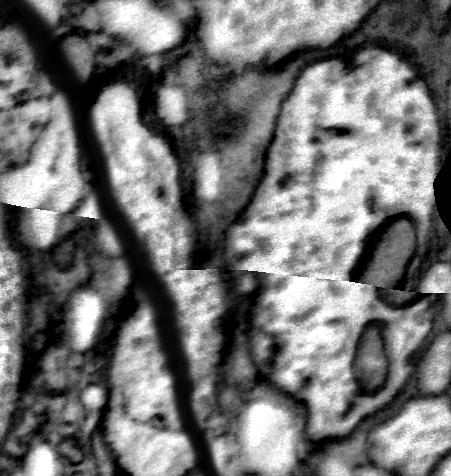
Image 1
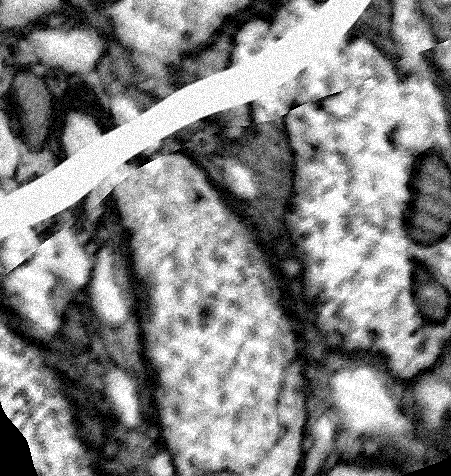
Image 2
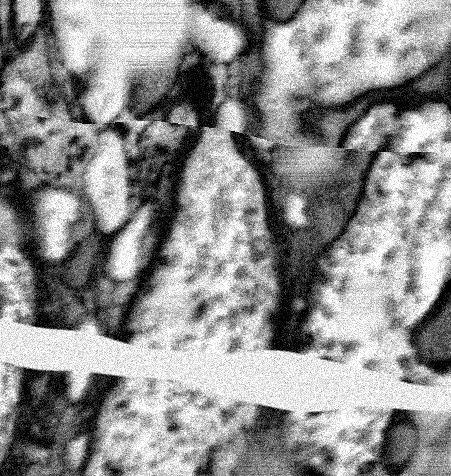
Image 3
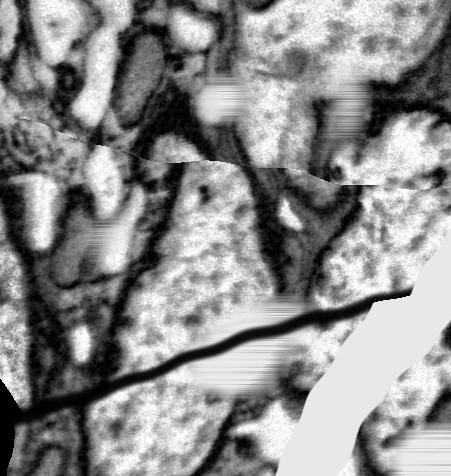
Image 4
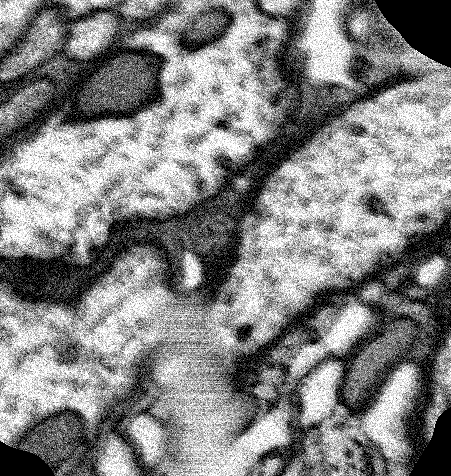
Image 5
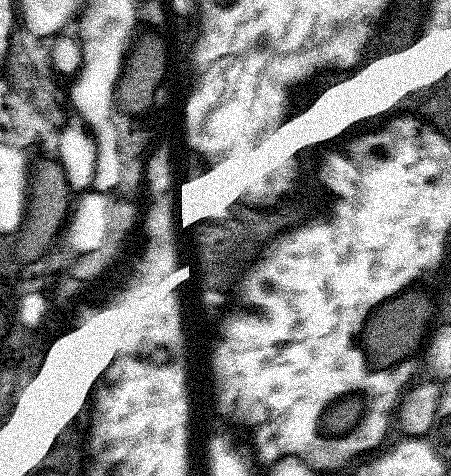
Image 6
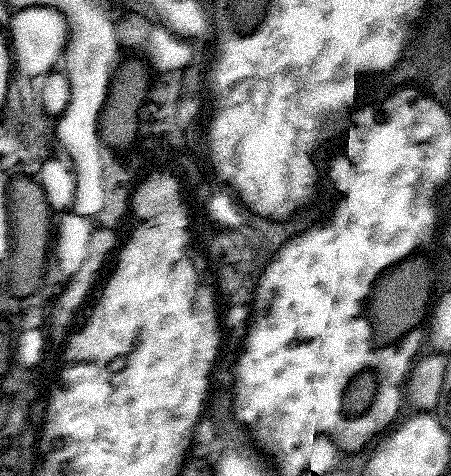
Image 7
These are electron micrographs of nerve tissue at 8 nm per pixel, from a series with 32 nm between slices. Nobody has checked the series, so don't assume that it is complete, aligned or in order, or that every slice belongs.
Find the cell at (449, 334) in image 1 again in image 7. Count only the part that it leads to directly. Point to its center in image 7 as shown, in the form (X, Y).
(424, 388)

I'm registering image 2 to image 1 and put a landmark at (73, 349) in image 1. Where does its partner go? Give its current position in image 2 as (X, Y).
(127, 428)

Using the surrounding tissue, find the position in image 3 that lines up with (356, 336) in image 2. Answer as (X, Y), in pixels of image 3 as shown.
(313, 449)

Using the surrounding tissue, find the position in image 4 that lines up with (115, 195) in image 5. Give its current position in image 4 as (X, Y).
(379, 233)

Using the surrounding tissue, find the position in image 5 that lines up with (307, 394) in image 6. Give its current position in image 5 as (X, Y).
(224, 61)

